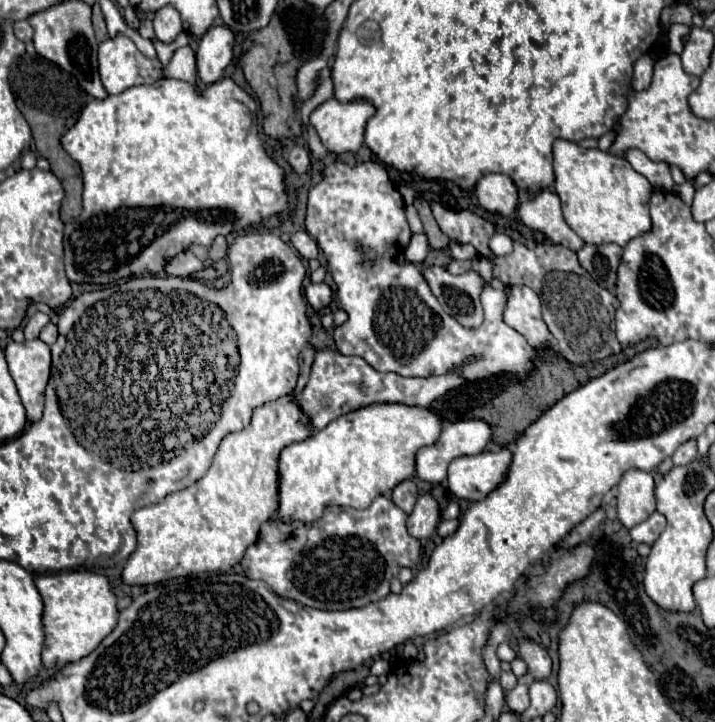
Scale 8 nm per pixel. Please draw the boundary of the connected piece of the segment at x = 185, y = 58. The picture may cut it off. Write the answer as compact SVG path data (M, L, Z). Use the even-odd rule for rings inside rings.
M191 46L177 48L171 62L163 68L163 78L179 78L187 80L191 84L197 84L197 72L195 72L195 52Z

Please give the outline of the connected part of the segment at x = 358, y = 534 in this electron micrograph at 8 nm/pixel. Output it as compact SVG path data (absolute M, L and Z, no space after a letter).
M387 496L375 498L365 510L329 506L315 522L283 522L273 518L261 526L257 542L247 548L241 560L241 568L247 578L263 580L281 598L291 598L317 610L351 610L367 606L367 602L385 598L389 594L391 578L397 578L401 568L415 568L421 558L421 544L407 532L405 520L407 514Z

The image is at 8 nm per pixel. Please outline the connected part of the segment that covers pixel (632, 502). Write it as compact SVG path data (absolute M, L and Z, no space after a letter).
M629 470L617 486L617 516L619 522L631 530L651 516L655 510L653 476L643 470Z

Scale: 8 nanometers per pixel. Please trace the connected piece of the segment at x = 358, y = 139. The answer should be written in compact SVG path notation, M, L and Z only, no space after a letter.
M331 98L311 112L311 124L329 152L357 152L365 140L365 124L373 114L375 106L367 100L343 104Z

